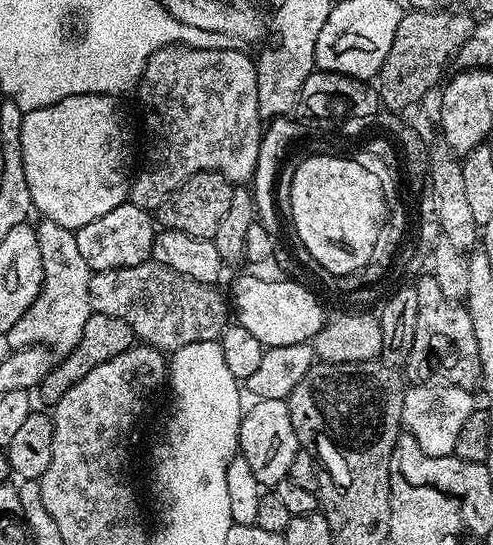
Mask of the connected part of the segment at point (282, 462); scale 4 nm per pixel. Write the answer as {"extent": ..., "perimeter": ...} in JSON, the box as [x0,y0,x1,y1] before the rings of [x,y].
{"extent":[238,398,300,490],"perimeter":[[[269,398],[255,400],[244,411],[241,430],[239,431],[238,455],[249,462],[249,470],[253,470],[253,478],[267,490],[287,479],[289,466],[293,466],[293,458],[300,452],[299,439],[293,430],[293,422],[289,418],[289,406],[286,400]]]}

